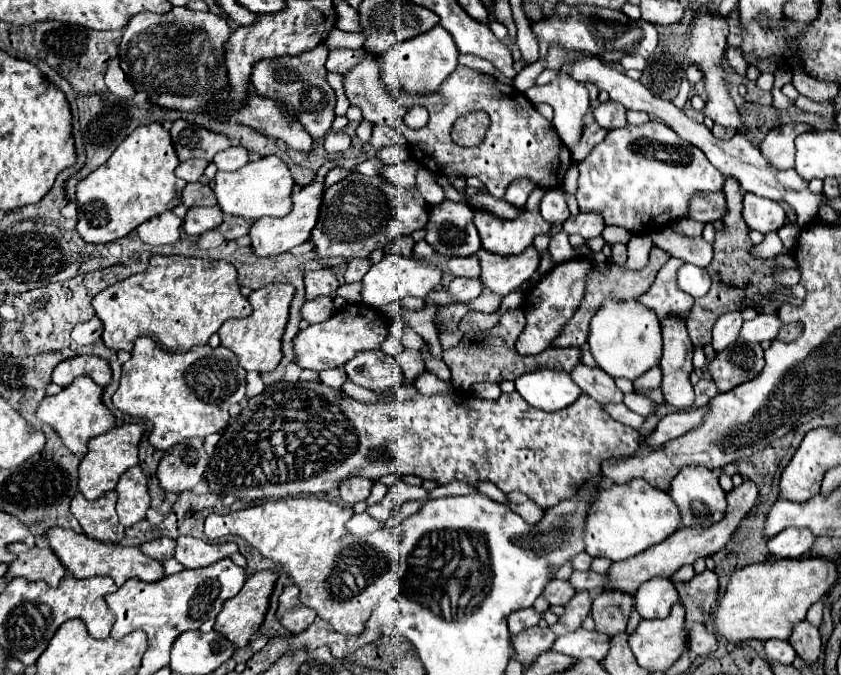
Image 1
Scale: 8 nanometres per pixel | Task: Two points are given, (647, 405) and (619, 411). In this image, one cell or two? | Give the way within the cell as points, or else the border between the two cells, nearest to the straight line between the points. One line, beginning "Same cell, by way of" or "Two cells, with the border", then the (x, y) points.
Two cells, with the border (623, 402), (632, 411), (635, 411), (636, 413), (643, 415), (645, 418)

